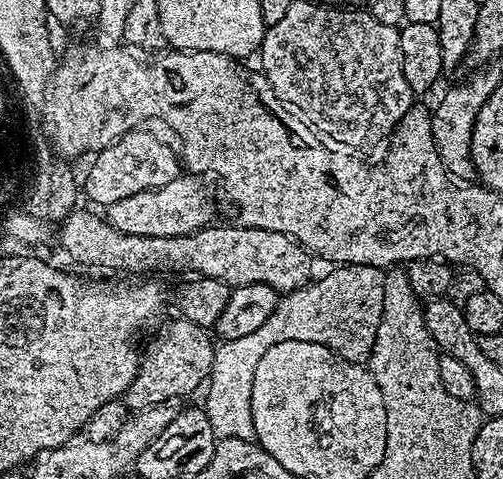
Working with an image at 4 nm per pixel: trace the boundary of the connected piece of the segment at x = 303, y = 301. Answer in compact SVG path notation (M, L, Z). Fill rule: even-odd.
M341 264L334 270L337 271L335 271L334 274L327 275L322 282L313 280L310 281L308 286L301 287L300 290L288 291L288 293L278 301L275 312L271 316L271 320L267 320L267 324L263 324L263 328L259 328L256 332L250 332L247 336L239 336L239 340L235 340L234 342L222 341L220 345L216 347L213 355L213 373L210 374L207 379L207 389L204 391L204 394L206 393L205 403L203 403L203 409L205 413L209 415L209 419L211 420L211 428L213 429L214 435L220 436L221 438L242 438L248 442L254 441L256 430L255 420L253 419L253 413L251 412L251 392L253 391L252 374L255 372L255 368L259 368L259 360L264 356L264 353L275 344L283 344L288 340L288 338L291 340L307 340L311 344L323 344L324 346L330 346L330 348L337 351L342 358L346 358L349 362L359 362L362 364L368 363L369 353L373 350L377 329L379 328L381 317L384 312L383 298L385 296L385 274L380 266L351 266L348 264Z

